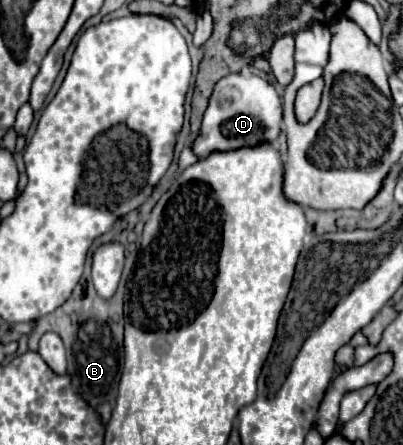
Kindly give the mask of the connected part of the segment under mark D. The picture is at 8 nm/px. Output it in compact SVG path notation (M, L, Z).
M258 74L250 76L224 76L210 98L210 104L202 118L200 136L192 150L198 158L206 158L212 152L230 152L238 148L254 148L260 144L272 144L282 126L282 96L274 82Z

